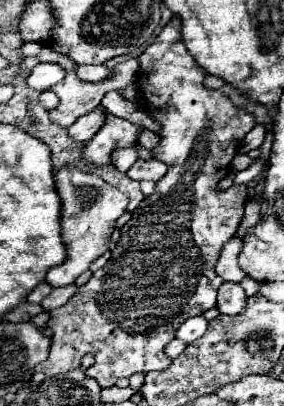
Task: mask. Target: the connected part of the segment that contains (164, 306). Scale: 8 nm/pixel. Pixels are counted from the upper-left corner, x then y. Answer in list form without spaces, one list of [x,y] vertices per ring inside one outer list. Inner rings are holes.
[[[173,17],[139,57],[141,107],[161,125],[157,133],[161,141],[151,155],[153,159],[163,161],[169,171],[155,183],[155,191],[137,205],[131,213],[131,221],[121,227],[121,239],[105,267],[95,271],[67,305],[51,311],[51,319],[47,323],[53,331],[51,351],[49,357],[35,367],[47,377],[81,369],[101,387],[111,387],[121,377],[167,369],[171,359],[163,349],[171,339],[175,339],[179,325],[185,319],[203,315],[207,309],[215,307],[217,289],[223,283],[223,279],[215,273],[215,263],[223,243],[237,233],[247,201],[247,191],[233,191],[233,187],[229,191],[219,191],[217,183],[229,173],[239,141],[243,141],[243,137],[255,127],[255,121],[253,115],[237,109],[225,95],[211,95],[211,89],[203,85],[207,73],[197,63],[189,61],[187,47],[183,47],[179,31],[181,19]]]

